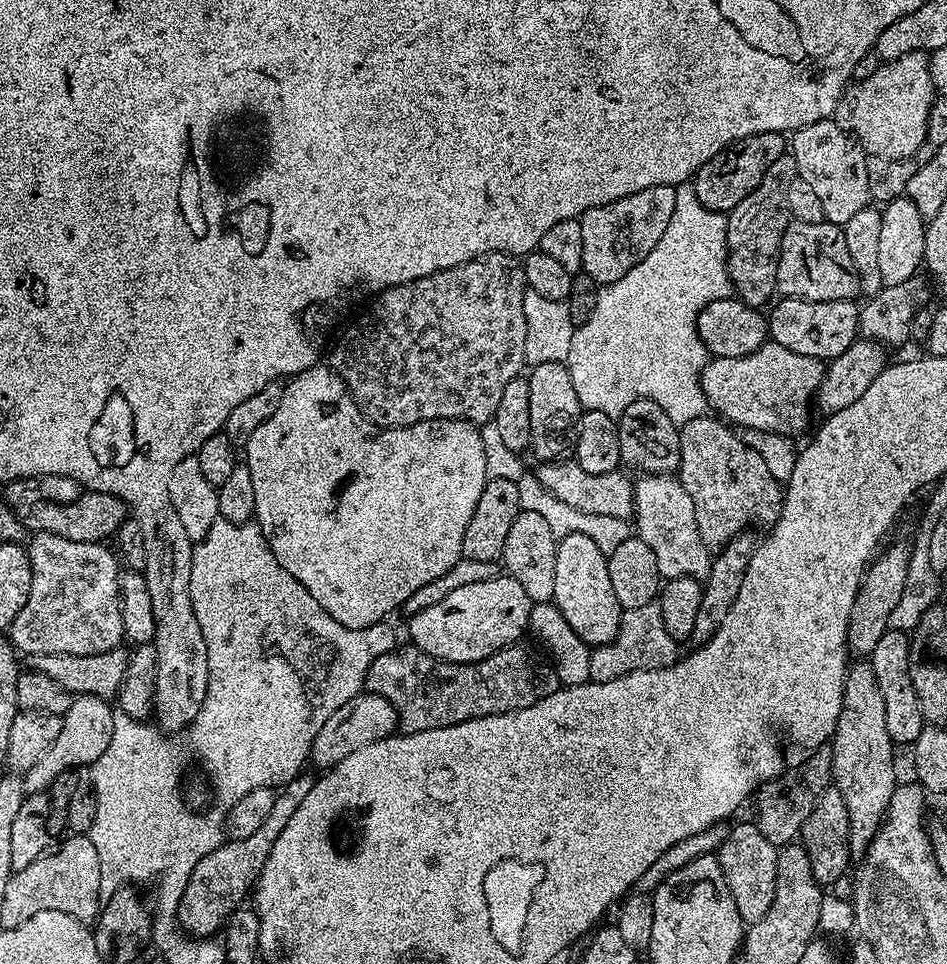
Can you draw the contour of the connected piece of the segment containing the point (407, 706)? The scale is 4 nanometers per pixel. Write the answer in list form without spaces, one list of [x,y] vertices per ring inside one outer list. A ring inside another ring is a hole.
[[[411,646],[405,652],[393,650],[382,654],[370,666],[366,681],[367,691],[389,701],[396,711],[398,728],[401,733],[421,732],[454,726],[458,722],[477,720],[483,716],[497,716],[503,712],[517,712],[526,706],[534,706],[542,698],[554,694],[561,682],[543,655],[531,652],[521,646],[509,646],[473,664],[447,664],[445,660],[435,661],[432,657]]]

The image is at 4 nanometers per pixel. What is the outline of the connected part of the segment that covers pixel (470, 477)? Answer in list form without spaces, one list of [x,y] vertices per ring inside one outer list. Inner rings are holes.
[[[327,366],[307,368],[291,377],[284,384],[282,402],[278,402],[278,410],[250,434],[247,444],[242,448],[242,460],[250,470],[250,479],[254,482],[254,523],[260,527],[260,533],[268,544],[274,558],[338,622],[347,628],[369,628],[387,621],[392,611],[403,609],[406,598],[426,586],[426,582],[434,582],[446,574],[455,563],[461,560],[462,534],[466,534],[466,525],[474,514],[474,506],[478,506],[478,498],[482,498],[482,490],[490,479],[488,472],[488,452],[484,449],[484,440],[480,437],[481,429],[467,420],[423,420],[405,428],[377,429],[375,424],[368,423],[358,406],[352,401],[348,387],[342,378]]]

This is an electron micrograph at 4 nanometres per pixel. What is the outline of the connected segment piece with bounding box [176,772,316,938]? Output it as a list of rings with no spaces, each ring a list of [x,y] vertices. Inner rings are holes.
[[[307,772],[295,776],[290,783],[283,785],[276,792],[274,805],[270,806],[270,814],[249,837],[225,841],[194,866],[186,888],[176,902],[176,922],[187,935],[193,938],[211,937],[215,933],[212,932],[215,928],[217,931],[218,921],[227,920],[232,911],[241,907],[247,892],[249,895],[257,877],[260,876],[262,866],[265,865],[274,842],[286,828],[286,823],[297,810],[299,803],[310,794],[315,781],[315,775],[312,776]],[[208,912],[216,912],[217,924],[215,918]]]

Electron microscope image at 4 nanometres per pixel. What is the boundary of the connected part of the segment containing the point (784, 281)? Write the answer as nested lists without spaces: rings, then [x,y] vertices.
[[[789,221],[779,248],[776,289],[786,298],[808,301],[853,300],[860,292],[860,276],[854,270],[841,227],[822,223]]]

